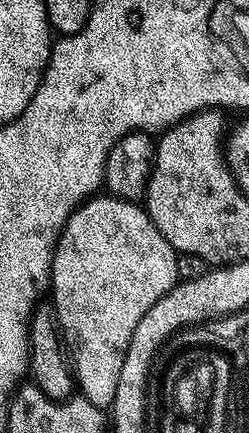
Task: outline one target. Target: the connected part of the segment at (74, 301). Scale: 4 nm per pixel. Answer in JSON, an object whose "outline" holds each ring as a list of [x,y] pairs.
{"outline":[[[93,195],[87,201],[80,204],[64,224],[64,229],[60,232],[60,238],[56,241],[56,247],[52,251],[52,279],[50,282],[50,300],[56,307],[56,314],[60,320],[60,326],[64,332],[64,339],[67,348],[70,350],[70,360],[74,370],[74,376],[78,386],[79,396],[86,398],[94,407],[107,410],[114,403],[114,395],[118,395],[118,375],[122,375],[122,359],[126,347],[130,347],[130,335],[134,335],[134,327],[138,327],[138,322],[142,320],[142,315],[162,299],[178,283],[176,275],[177,252],[172,245],[158,231],[158,227],[150,219],[147,208],[143,204],[134,201],[125,201],[123,197],[115,195]]]}

